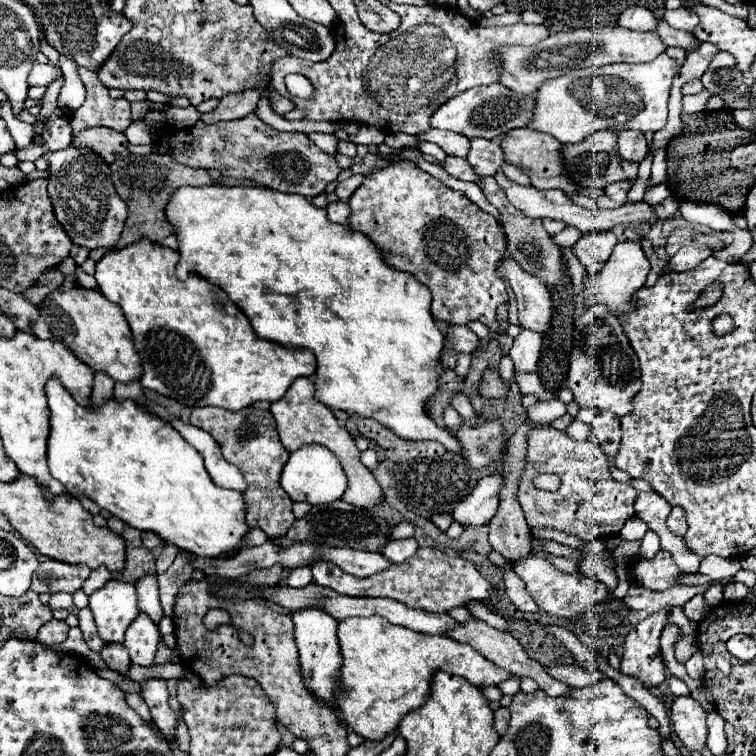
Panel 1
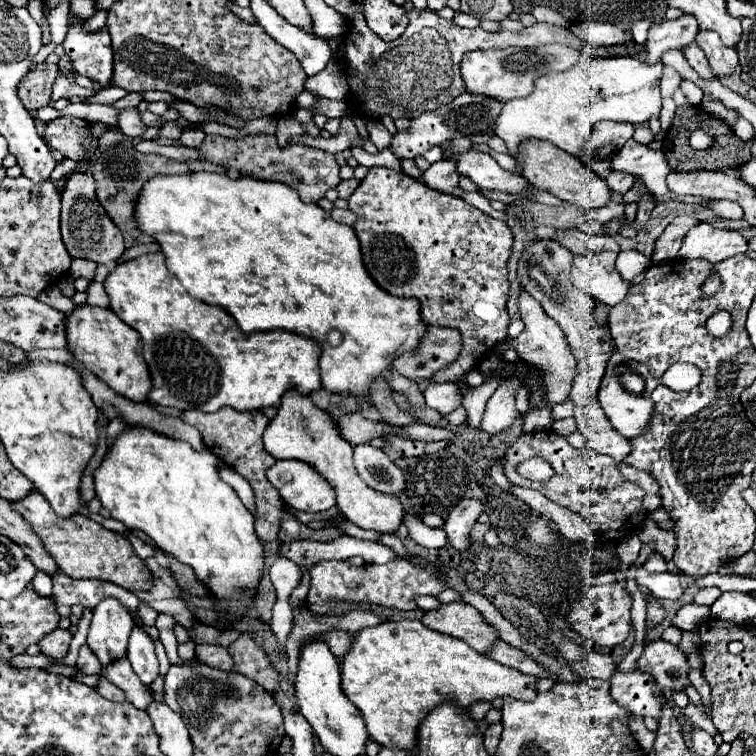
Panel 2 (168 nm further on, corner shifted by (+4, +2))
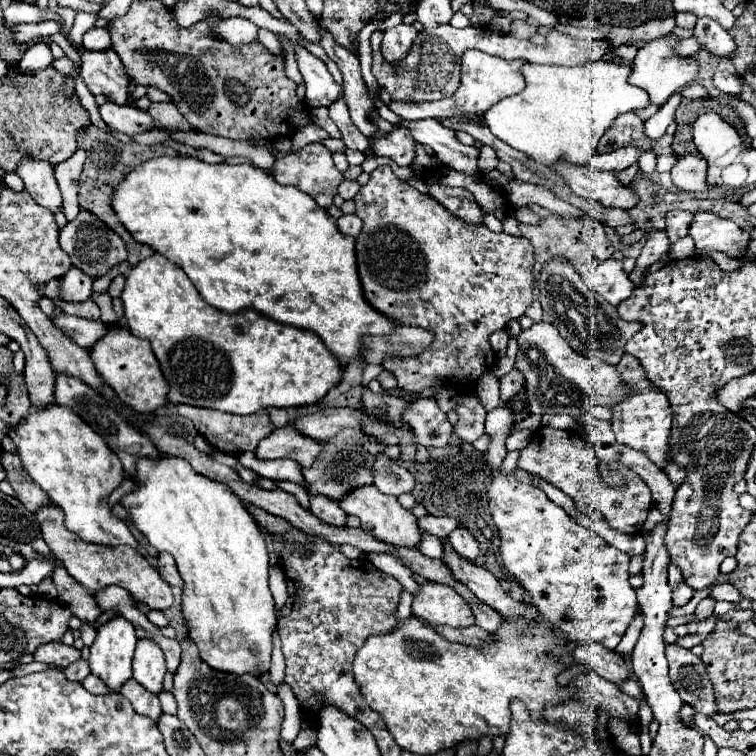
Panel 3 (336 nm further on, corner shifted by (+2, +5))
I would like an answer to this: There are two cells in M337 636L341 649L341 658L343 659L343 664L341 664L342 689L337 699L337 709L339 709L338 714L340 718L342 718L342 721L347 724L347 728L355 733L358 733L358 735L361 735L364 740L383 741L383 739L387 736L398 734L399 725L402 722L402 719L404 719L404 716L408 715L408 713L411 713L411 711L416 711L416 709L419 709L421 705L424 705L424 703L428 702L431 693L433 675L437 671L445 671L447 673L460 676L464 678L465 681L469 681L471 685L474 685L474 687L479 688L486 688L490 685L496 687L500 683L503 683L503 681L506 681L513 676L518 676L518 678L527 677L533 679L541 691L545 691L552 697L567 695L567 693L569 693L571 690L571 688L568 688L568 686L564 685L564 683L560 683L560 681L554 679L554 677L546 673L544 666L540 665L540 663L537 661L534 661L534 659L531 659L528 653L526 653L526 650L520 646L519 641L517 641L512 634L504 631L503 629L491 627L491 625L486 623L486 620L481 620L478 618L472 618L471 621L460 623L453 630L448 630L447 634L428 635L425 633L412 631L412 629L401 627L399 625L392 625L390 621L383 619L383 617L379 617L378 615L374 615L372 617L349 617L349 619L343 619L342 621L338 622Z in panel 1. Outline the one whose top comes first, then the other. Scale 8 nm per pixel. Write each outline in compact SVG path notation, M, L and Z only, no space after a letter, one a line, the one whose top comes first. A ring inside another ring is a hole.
M374 615L372 617L349 617L349 619L343 619L338 622L337 628L337 636L339 640L339 645L341 649L341 658L343 659L343 664L341 664L341 691L338 695L337 699L337 709L339 709L339 716L342 718L342 721L347 724L347 728L358 735L361 735L364 740L369 741L383 741L387 736L398 734L399 725L404 719L404 716L411 713L411 711L416 711L419 709L421 705L428 702L431 693L432 679L433 675L437 671L445 671L447 673L460 676L464 678L465 681L469 681L471 685L479 688L486 688L490 685L496 687L503 681L506 681L513 677L511 673L502 669L501 667L497 667L491 661L488 661L485 657L482 657L478 651L472 648L471 645L467 645L467 643L459 643L454 639L451 639L447 636L447 634L442 635L428 635L425 633L420 633L417 631L412 631L412 629L408 629L406 627L401 627L399 625L392 625L390 621L387 619L383 619L383 617L379 617L378 615Z
M472 618L471 621L460 623L453 630L448 630L447 636L459 641L459 643L471 645L482 657L485 657L497 667L505 669L511 673L511 675L518 676L518 678L527 677L533 679L541 691L545 691L552 697L567 695L571 690L571 688L568 688L564 683L560 683L560 681L546 673L544 666L534 661L534 659L531 659L528 653L526 653L526 650L520 646L519 641L517 641L512 634L503 629L491 627L491 625L486 623L486 620Z

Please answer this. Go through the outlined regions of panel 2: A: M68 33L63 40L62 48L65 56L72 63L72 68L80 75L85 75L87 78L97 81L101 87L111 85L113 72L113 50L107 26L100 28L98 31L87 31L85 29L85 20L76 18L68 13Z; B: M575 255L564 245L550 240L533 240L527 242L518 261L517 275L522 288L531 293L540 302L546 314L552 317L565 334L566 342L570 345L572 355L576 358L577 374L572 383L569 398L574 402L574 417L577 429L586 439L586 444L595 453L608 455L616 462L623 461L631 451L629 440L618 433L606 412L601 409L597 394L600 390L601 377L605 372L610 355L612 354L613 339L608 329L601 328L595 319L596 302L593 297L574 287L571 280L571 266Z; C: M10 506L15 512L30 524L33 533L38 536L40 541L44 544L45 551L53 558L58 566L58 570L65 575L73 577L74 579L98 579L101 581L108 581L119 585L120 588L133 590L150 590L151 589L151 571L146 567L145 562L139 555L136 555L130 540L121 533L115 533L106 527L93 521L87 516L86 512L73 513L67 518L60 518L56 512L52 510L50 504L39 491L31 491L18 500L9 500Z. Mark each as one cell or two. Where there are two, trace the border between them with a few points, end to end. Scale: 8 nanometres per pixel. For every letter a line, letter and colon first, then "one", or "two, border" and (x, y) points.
A: one
B: one
C: one

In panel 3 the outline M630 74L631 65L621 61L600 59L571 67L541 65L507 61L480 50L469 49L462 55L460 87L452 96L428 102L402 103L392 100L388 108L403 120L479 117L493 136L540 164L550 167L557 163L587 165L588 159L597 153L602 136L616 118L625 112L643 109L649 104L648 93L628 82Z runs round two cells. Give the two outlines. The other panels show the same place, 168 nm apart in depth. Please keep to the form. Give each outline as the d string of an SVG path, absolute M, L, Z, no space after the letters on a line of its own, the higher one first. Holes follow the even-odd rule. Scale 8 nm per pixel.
M469 49L462 55L460 87L452 96L428 102L402 103L392 100L388 104L388 108L403 120L453 119L455 117L479 117L482 119L484 114L498 102L524 90L525 80L521 73L524 64L527 64L526 61L507 61L480 50Z
M600 59L571 67L527 63L522 66L521 73L525 80L524 90L498 102L481 120L493 136L532 160L550 167L557 163L587 165L588 159L597 153L602 136L611 128L616 118L625 112L643 109L649 104L648 93L628 82L631 65L621 61L608 62Z

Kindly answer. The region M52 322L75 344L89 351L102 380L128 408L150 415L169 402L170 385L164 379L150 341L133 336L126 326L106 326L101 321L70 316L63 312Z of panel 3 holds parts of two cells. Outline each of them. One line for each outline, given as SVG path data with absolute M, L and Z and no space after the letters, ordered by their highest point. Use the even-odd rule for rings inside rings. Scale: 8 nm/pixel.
M63 312L60 316L52 319L52 322L54 326L62 330L64 335L70 337L75 344L86 351L89 351L90 347L95 346L96 342L107 334L107 326L101 321L70 316Z
M107 326L107 334L90 347L89 353L102 380L128 408L150 415L169 402L170 385L164 379L150 341L133 336L126 326Z

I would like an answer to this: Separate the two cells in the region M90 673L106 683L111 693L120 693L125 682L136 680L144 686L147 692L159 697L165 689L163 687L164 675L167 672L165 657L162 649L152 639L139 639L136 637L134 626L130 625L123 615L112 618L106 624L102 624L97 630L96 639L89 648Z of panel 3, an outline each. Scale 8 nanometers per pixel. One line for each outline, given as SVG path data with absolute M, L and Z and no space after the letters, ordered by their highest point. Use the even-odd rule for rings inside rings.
M123 615L112 618L98 628L94 644L89 648L90 658L87 661L90 665L90 673L100 678L101 682L106 683L106 687L111 690L111 693L120 693L125 682L133 679L133 656L138 639L134 626L130 625Z
M138 639L133 656L133 679L147 692L159 697L165 690L162 682L166 672L162 649L152 639Z

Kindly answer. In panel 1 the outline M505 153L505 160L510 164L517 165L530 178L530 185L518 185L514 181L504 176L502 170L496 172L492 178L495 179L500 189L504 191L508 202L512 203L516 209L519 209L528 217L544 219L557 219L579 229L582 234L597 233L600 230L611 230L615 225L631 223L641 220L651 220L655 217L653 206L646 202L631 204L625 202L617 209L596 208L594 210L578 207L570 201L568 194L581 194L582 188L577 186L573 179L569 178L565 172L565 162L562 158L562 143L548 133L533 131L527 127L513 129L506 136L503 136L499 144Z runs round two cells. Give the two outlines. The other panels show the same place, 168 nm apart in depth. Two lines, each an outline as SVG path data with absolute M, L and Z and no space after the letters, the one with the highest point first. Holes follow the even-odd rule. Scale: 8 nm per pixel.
M521 127L509 131L506 136L503 136L502 142L499 145L501 145L505 153L506 162L521 168L530 178L531 185L536 187L536 189L559 189L566 194L583 193L582 188L577 186L577 183L573 182L573 179L569 178L565 172L565 162L562 158L563 145L552 135Z
M502 170L496 172L492 178L495 179L500 189L504 191L508 202L512 203L516 209L519 209L527 215L528 217L544 219L544 217L550 217L550 219L557 219L566 223L566 226L570 225L579 229L582 234L597 233L600 230L611 230L615 225L631 223L641 220L651 220L655 217L655 212L653 211L653 206L649 205L646 202L631 204L625 202L617 207L617 209L605 209L605 208L596 208L594 210L584 209L583 207L578 207L570 201L568 194L559 189L550 189L550 190L541 190L536 189L536 187L530 185L518 185L514 181L508 179L504 176Z

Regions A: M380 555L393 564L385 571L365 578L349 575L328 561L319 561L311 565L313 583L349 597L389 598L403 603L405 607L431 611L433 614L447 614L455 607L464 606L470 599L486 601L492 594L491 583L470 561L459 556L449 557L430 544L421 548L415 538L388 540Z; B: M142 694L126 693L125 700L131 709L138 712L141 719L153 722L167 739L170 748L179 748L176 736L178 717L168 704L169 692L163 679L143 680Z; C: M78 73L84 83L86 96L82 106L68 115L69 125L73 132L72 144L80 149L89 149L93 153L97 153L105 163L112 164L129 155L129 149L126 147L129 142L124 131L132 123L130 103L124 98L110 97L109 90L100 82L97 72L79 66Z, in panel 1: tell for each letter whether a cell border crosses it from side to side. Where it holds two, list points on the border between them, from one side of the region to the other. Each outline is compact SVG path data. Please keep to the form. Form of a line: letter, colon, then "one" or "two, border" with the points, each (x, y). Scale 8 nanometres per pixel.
A: two, border (420, 547), (412, 556), (393, 564)
B: two, border (141, 694), (148, 707), (151, 721)
C: two, border (123, 132), (107, 126), (92, 125), (80, 129), (73, 134)

